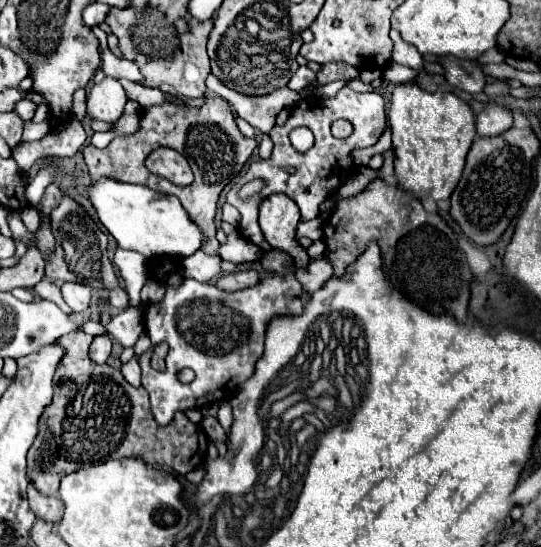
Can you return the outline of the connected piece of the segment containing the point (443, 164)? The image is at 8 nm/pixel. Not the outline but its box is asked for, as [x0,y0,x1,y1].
[389,82,475,198]

